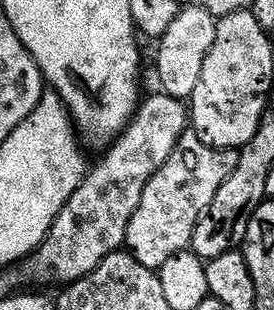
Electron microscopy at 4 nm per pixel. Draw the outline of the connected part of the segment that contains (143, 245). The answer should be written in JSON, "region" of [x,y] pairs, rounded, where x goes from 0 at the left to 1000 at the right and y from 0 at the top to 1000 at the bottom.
{"region":[[[723,448],[672,452],[661,474],[668,487],[690,487],[697,532],[682,539],[679,519],[661,506],[624,510],[595,532],[577,565],[536,597],[536,626],[522,635],[500,694],[485,694],[464,748],[460,800],[478,826],[500,835],[500,848],[569,874],[606,842],[631,835],[631,823],[672,813],[697,790],[723,719],[803,632],[818,590],[858,565],[872,539],[861,513],[869,503],[847,484],[777,477]]]}

